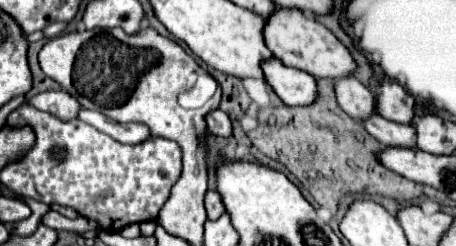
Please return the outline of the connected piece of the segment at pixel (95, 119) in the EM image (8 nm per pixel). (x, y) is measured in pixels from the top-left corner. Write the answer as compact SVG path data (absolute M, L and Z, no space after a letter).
M80 110L78 118L82 122L88 122L90 126L98 128L100 132L112 136L114 140L122 142L122 144L142 144L144 140L148 140L150 132L144 124L116 124L114 120L108 120L104 114L100 112L92 112L92 110Z

